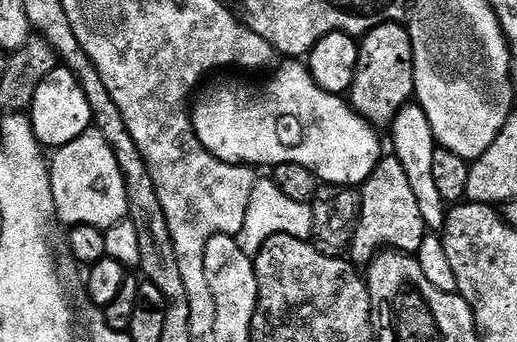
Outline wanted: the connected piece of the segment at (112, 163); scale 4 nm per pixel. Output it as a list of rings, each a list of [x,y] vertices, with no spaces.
[[[97,128],[87,130],[76,140],[69,142],[67,146],[57,147],[53,154],[54,159],[48,163],[53,217],[58,217],[66,228],[75,226],[109,228],[127,217],[126,209],[130,206],[130,198],[126,195],[126,180],[122,176],[122,168],[118,164],[113,148]]]

